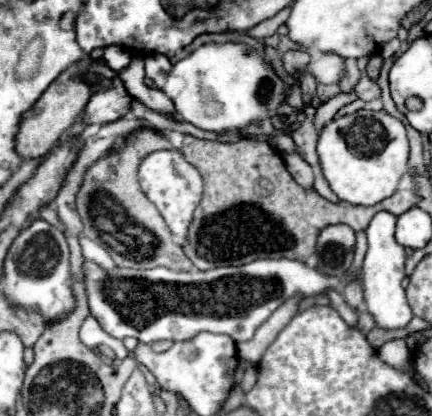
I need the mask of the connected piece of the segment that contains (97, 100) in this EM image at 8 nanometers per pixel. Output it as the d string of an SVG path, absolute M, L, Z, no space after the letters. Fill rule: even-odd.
M115 78L109 90L99 90L89 98L81 114L81 122L99 124L99 126L115 122L129 112L129 102L131 102L131 96L125 92L121 82Z

